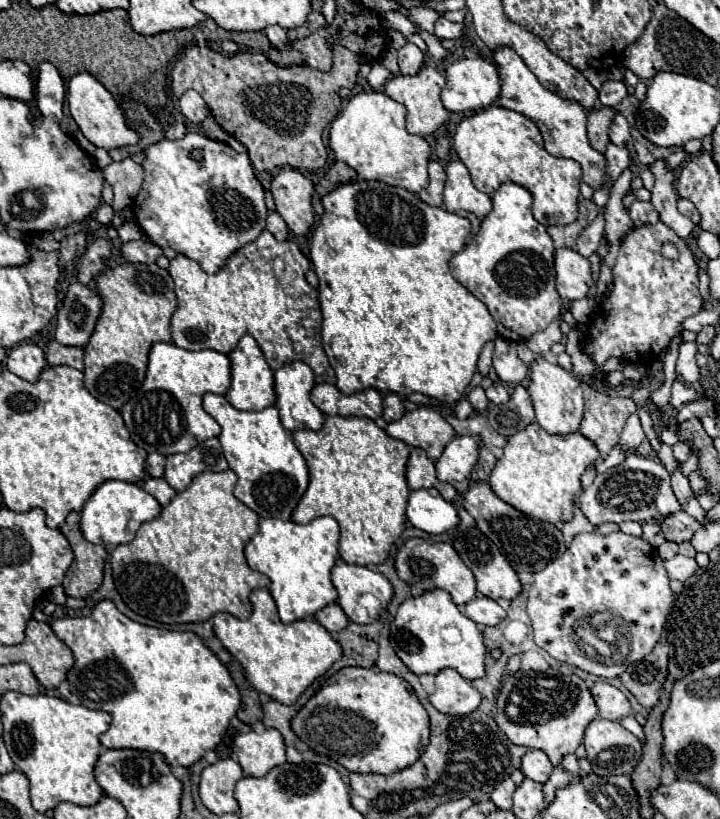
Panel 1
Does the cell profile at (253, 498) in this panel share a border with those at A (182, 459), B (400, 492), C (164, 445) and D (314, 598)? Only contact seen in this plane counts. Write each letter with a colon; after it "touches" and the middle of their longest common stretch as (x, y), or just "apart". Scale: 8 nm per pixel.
A: touches (223, 452)
B: touches (308, 472)
C: touches (209, 413)
D: touches (276, 517)

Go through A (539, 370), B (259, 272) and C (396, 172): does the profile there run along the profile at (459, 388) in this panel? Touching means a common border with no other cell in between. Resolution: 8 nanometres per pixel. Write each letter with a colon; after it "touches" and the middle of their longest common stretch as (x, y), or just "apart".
A: apart
B: touches (321, 337)
C: touches (390, 185)

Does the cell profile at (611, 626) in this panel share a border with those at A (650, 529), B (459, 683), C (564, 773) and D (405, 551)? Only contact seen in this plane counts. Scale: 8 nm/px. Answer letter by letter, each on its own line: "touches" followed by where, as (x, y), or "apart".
A: touches (648, 542)
B: apart
C: apart
D: apart

